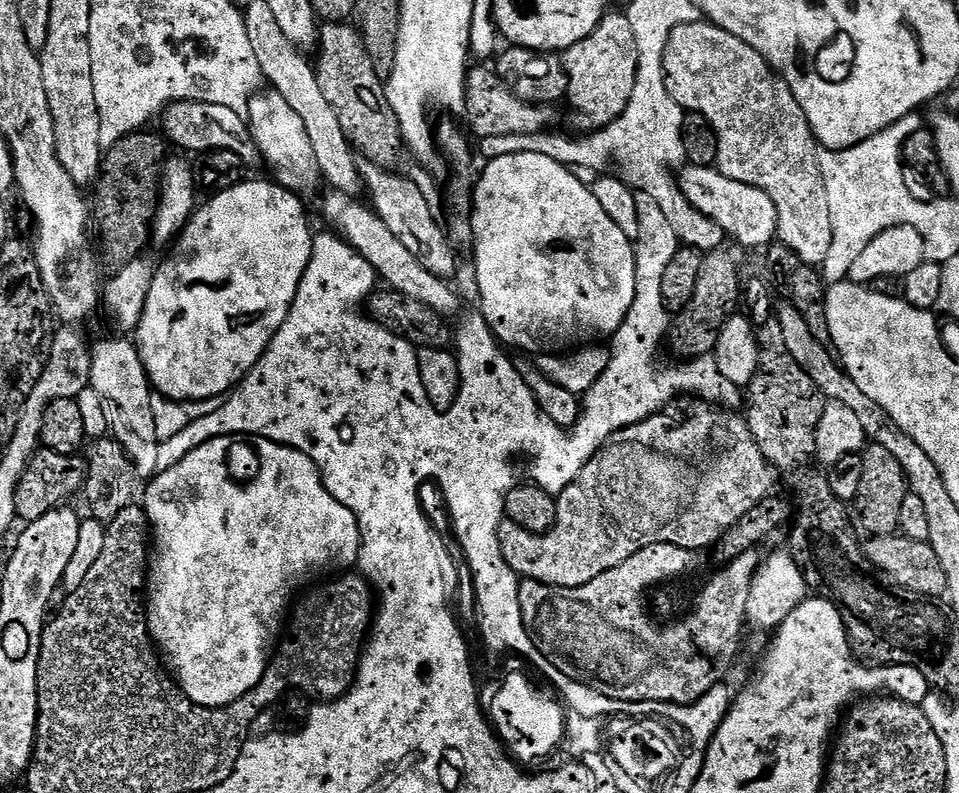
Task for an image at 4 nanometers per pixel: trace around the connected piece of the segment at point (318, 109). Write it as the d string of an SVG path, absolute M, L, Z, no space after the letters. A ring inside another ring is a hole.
M274 26L269 31L251 35L251 45L254 49L255 57L258 58L261 75L267 79L276 88L277 92L282 96L283 100L288 104L289 108L294 112L297 119L299 119L307 132L307 136L313 146L313 150L322 157L322 162L325 167L324 180L333 187L332 190L340 194L357 195L357 190L361 189L360 172L358 164L352 158L353 147L349 142L345 132L342 130L341 120L337 116L337 112L330 102L326 100L326 96L322 94L322 88L317 80L315 67L310 60L306 60L295 48L295 46L287 39L280 28Z

